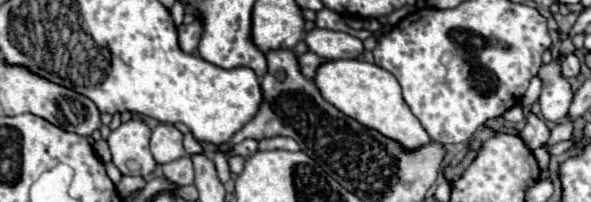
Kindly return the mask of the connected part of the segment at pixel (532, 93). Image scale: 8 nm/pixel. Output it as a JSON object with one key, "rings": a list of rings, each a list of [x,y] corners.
{"rings":[[[534,76],[534,78],[530,80],[530,86],[528,86],[526,94],[522,96],[522,106],[532,106],[532,104],[538,100],[540,92],[542,92],[542,80],[540,80],[538,76]]]}

